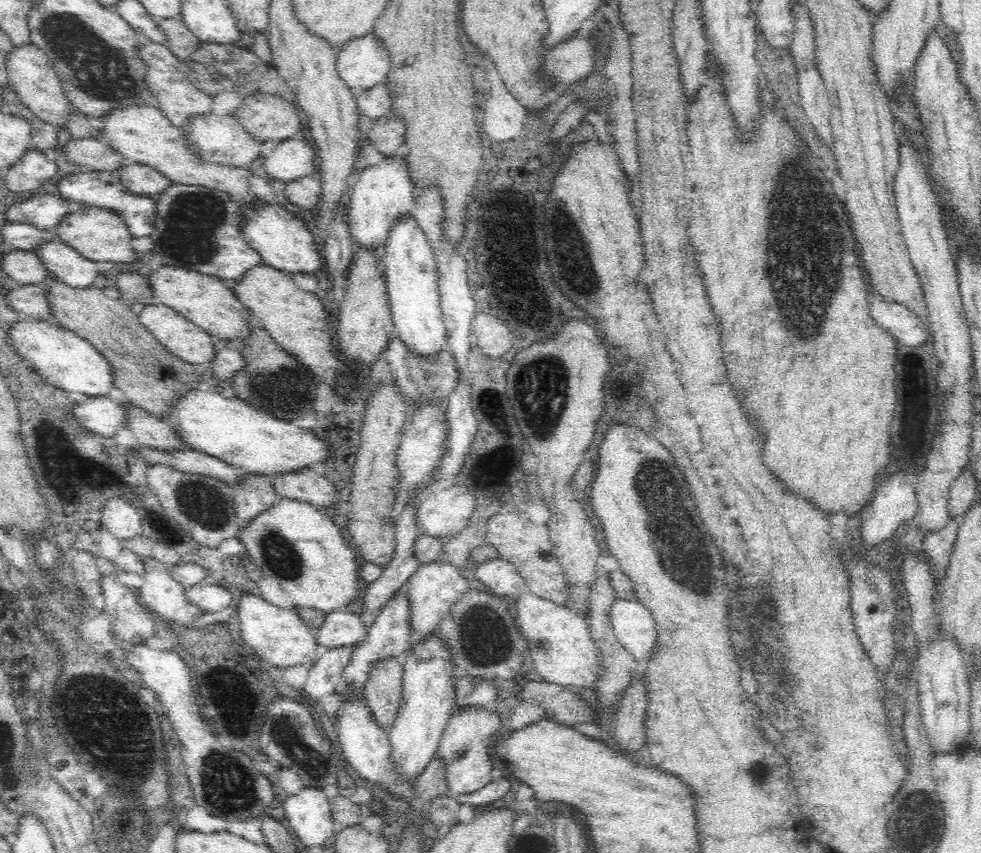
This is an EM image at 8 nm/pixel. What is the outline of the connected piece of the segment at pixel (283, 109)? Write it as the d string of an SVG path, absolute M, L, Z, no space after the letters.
M264 93L247 96L233 116L261 145L269 141L280 144L301 134L301 114L296 104L277 96Z

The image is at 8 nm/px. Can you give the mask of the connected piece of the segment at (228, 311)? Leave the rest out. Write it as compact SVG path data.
M164 264L152 270L146 278L149 281L155 303L171 308L188 322L207 332L212 339L218 337L222 340L242 341L244 336L248 336L250 320L246 307L236 299L233 290L222 286L216 277Z

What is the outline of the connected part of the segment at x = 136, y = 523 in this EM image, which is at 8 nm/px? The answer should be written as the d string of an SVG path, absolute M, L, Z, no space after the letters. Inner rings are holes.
M122 498L107 500L98 522L100 528L106 528L104 530L120 542L130 540L140 532L140 517L136 509Z

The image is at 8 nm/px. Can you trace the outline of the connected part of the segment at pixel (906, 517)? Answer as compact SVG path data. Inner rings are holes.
M899 471L888 480L884 480L873 494L873 499L862 513L862 528L860 528L860 548L859 552L864 554L869 550L874 550L882 546L886 540L894 538L894 532L898 531L904 523L914 520L918 510L916 500L914 478L908 471Z

